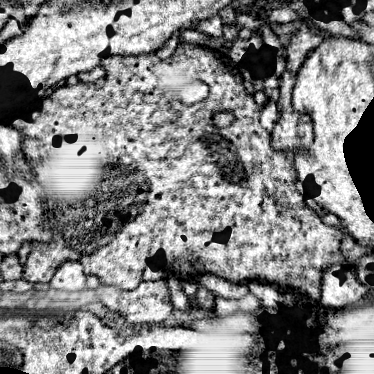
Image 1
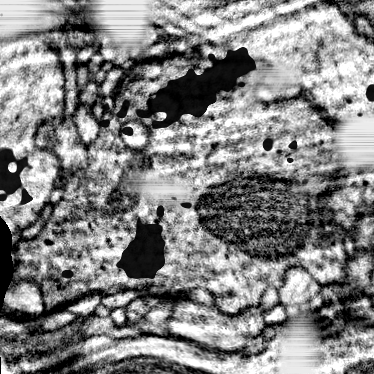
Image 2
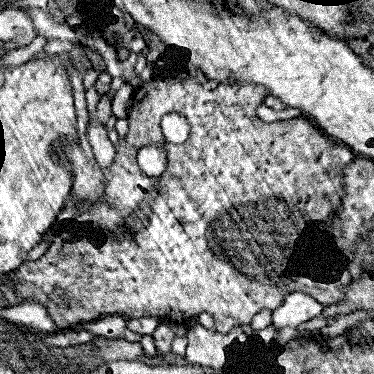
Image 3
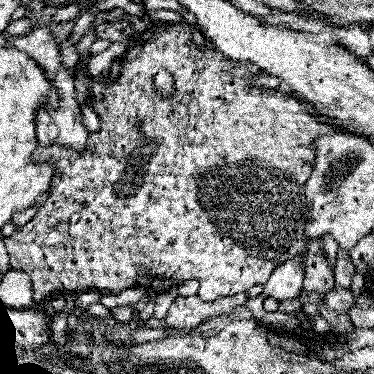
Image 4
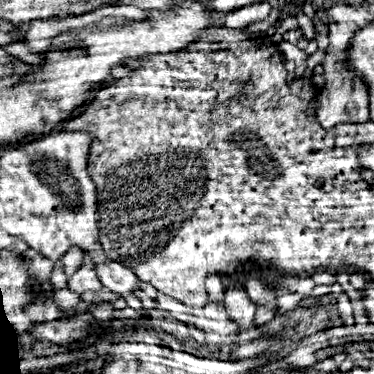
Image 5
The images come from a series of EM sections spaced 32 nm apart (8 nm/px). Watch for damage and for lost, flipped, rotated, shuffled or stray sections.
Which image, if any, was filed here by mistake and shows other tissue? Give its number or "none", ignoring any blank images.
none

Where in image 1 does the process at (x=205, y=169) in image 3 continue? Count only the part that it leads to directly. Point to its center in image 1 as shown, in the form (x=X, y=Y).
(x=126, y=182)

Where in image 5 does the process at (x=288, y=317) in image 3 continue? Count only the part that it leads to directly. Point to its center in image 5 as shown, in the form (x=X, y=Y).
(x=45, y=197)

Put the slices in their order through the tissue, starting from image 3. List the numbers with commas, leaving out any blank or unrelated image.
3, 2, 1, 4, 5

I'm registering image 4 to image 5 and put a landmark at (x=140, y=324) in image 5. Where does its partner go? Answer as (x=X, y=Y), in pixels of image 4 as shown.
(x=264, y=327)

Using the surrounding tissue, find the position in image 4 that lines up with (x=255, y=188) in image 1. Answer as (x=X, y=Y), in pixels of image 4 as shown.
(x=96, y=202)

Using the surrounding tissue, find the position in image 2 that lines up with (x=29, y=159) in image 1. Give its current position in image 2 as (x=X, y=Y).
(x=328, y=171)

